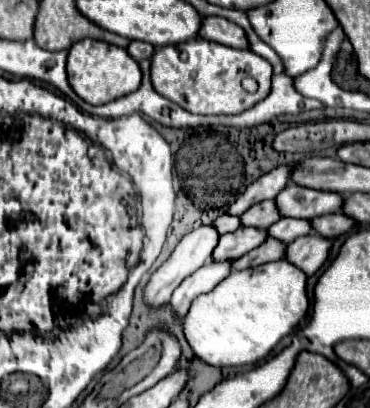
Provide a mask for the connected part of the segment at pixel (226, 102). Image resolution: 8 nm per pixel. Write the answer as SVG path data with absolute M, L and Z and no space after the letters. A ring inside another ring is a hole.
M196 36L188 42L156 48L154 58L150 60L150 74L158 94L192 114L240 114L260 102L260 98L268 96L272 66L250 50L220 46L218 42ZM244 76L252 76L258 82L258 92L250 94L242 88L240 82Z

